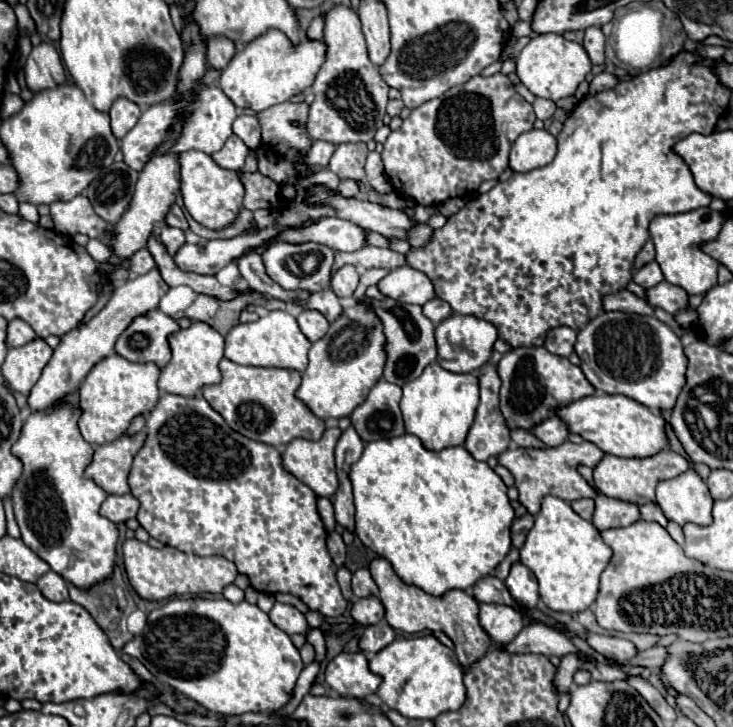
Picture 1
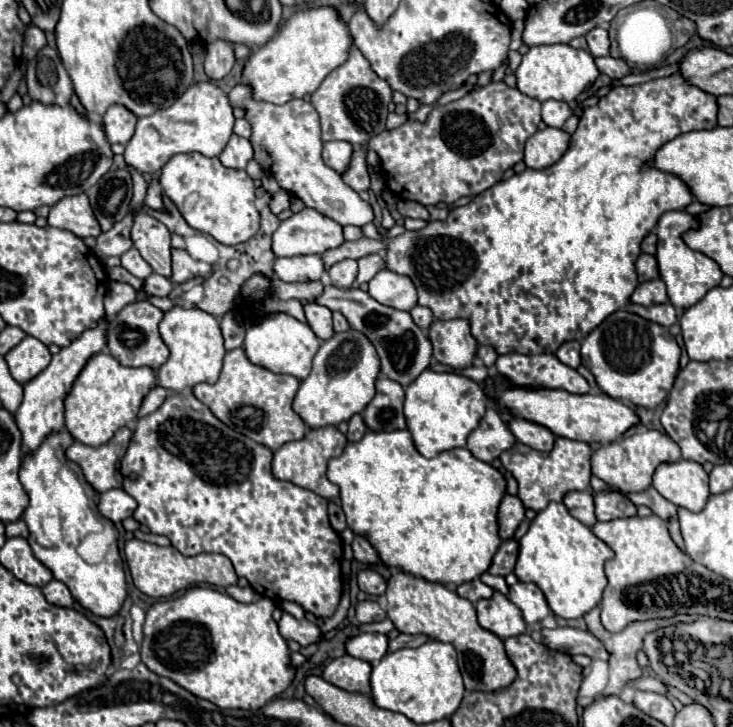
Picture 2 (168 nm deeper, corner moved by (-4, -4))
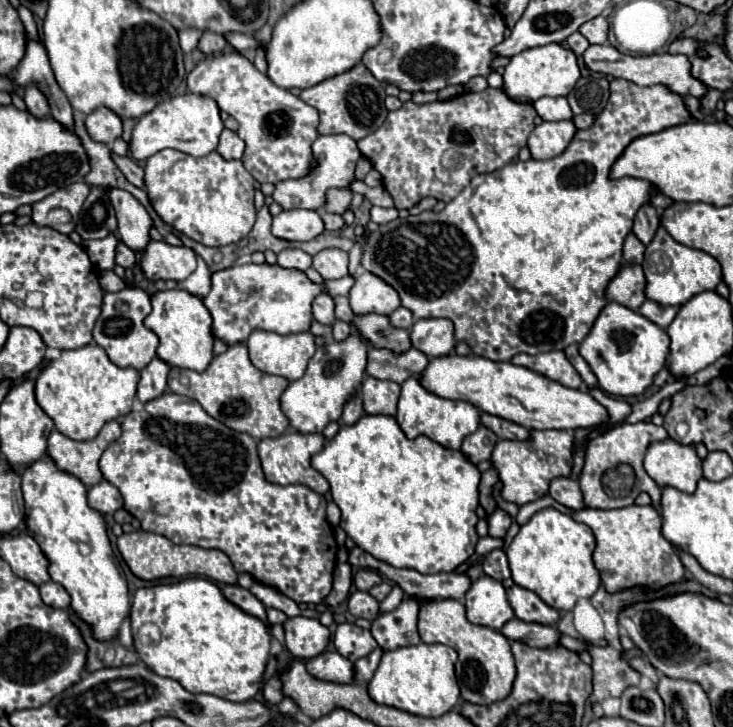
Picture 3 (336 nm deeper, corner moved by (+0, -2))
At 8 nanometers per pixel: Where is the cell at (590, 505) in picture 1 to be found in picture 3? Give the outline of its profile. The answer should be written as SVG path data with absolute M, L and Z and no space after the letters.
M555 478L549 486L549 496L573 512L585 508L583 494L575 478Z

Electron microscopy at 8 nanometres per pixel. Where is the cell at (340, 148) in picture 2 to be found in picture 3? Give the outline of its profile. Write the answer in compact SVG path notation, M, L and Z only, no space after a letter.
M333 134L333 136L319 136L313 144L313 156L319 162L319 166L307 176L305 180L285 180L275 186L273 200L281 204L285 210L291 208L309 208L309 210L319 210L325 202L325 192L329 188L345 188L349 182L355 178L355 164L361 158L361 152L357 148L357 142L349 138L347 134Z

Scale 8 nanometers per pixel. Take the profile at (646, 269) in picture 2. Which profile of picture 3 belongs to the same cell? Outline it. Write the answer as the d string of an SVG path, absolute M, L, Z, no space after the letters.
M629 234L625 238L625 246L623 246L623 260L633 262L633 264L641 264L643 258L645 258L645 246L637 240L635 234Z

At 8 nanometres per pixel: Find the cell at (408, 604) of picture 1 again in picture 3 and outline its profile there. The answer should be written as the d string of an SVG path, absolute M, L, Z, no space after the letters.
M417 598L419 602L419 622L417 630L425 644L439 642L451 646L459 654L461 666L457 666L457 678L461 686L461 698L473 704L491 704L503 700L513 686L515 680L515 660L509 648L509 640L491 628L473 626L465 616L465 606L453 598L439 598L439 600L425 600Z

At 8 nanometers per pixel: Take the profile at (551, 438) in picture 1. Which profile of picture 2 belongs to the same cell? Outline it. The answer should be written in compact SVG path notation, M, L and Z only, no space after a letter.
M513 418L507 422L507 428L519 442L523 442L535 450L549 452L549 448L553 448L555 436L547 428L541 428L539 424L533 424L533 422L521 420L521 418Z

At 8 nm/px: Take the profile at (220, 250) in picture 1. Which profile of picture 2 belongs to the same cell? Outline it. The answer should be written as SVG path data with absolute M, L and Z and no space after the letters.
M171 248L171 276L169 280L173 284L183 284L193 278L205 278L211 272L211 266L207 262L193 260L185 250Z

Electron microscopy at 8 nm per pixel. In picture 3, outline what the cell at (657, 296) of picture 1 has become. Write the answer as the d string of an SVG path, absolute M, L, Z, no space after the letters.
M625 264L607 286L607 300L637 310L645 300L645 274L641 266Z

